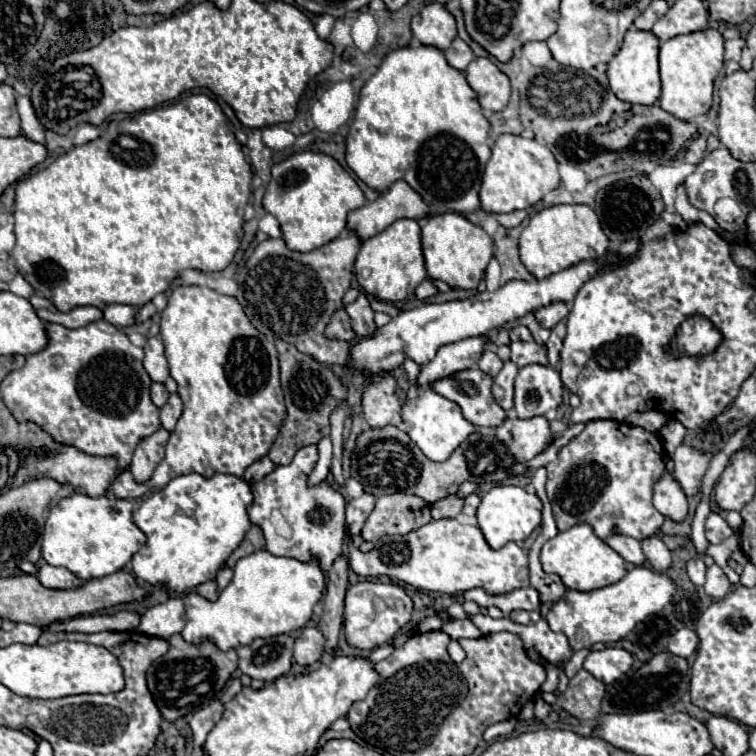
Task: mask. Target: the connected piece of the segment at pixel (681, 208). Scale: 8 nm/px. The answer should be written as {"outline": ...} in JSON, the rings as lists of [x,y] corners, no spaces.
{"outline":[[[683,185],[677,189],[677,199],[675,199],[675,211],[685,219],[685,221],[705,221],[709,219],[709,215],[705,215],[705,211],[699,211],[695,209],[689,201],[687,201],[687,195],[685,195],[685,189]]]}

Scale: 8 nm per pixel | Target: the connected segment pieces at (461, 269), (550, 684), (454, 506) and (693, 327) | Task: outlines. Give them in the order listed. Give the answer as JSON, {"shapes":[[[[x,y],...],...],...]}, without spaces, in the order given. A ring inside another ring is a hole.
{"shapes":[[[[445,213],[429,217],[421,227],[421,243],[427,275],[431,279],[445,281],[455,289],[475,289],[483,279],[485,267],[493,257],[493,241],[491,237],[477,225],[469,223],[459,213]]],[[[547,664],[546,669],[546,680],[541,685],[541,692],[554,692],[557,689],[559,682],[559,669],[552,664]]],[[[449,495],[445,499],[439,499],[431,505],[431,515],[433,519],[443,519],[443,517],[457,517],[463,509],[463,499],[457,495]]],[[[689,317],[677,331],[671,351],[681,355],[707,355],[721,343],[721,333],[703,317]]]]}

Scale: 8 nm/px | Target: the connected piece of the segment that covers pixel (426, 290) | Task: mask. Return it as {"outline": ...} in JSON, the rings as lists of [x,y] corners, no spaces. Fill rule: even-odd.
{"outline":[[[425,279],[425,281],[421,281],[421,285],[417,287],[415,295],[417,295],[417,299],[429,299],[429,297],[433,297],[437,291],[439,291],[439,289],[437,289],[429,279]]]}

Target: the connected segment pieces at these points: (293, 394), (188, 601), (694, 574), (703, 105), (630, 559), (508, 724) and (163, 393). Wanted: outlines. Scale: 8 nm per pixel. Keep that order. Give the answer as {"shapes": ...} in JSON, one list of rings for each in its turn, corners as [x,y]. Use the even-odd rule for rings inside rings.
{"shapes":[[[[277,339],[275,345],[281,363],[281,389],[285,395],[287,419],[283,421],[281,433],[277,441],[271,445],[267,457],[275,465],[289,465],[297,449],[311,443],[319,443],[321,437],[329,435],[329,415],[337,409],[341,401],[347,399],[347,385],[327,365],[297,351],[295,345],[289,345],[281,339]]],[[[261,549],[241,557],[233,567],[231,583],[219,593],[215,601],[199,593],[183,595],[187,609],[187,625],[181,631],[187,643],[199,645],[203,641],[215,643],[221,651],[249,645],[257,637],[273,637],[301,629],[313,615],[315,603],[321,599],[325,575],[317,561],[301,563],[289,557],[275,557]]],[[[693,557],[687,561],[687,575],[695,585],[705,583],[705,563],[701,557]]],[[[715,29],[689,33],[685,37],[673,37],[659,45],[661,67],[661,97],[657,105],[675,115],[681,121],[693,121],[711,109],[713,81],[723,67],[723,37]]],[[[613,535],[607,539],[607,545],[611,549],[615,549],[627,563],[633,563],[633,565],[645,565],[647,557],[641,549],[641,543],[637,539],[631,539],[631,537],[621,537],[621,535]]],[[[507,719],[507,721],[501,721],[501,723],[495,723],[491,727],[487,727],[487,731],[483,733],[483,739],[485,741],[491,741],[491,739],[497,739],[497,737],[503,737],[503,735],[509,735],[513,729],[515,729],[515,719]]],[[[157,383],[151,385],[151,401],[153,401],[157,407],[163,407],[163,405],[167,403],[167,397],[169,397],[169,393],[167,393],[165,385],[157,385]]]]}

